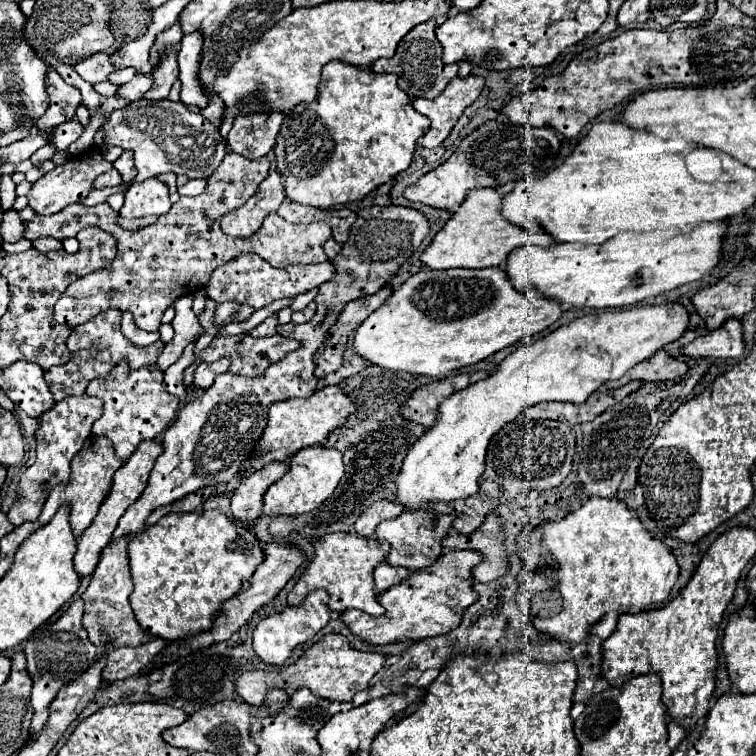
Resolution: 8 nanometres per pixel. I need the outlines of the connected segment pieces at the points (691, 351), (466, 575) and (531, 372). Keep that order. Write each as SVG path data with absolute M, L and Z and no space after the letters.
M728 319L724 327L712 331L704 337L682 347L684 355L690 357L722 357L722 359L740 359L746 351L744 335L742 335L742 321Z
M472 549L448 551L440 559L436 559L432 567L410 573L406 583L400 583L400 587L394 587L388 593L380 593L380 605L386 609L384 615L372 617L360 609L352 609L348 613L342 613L342 621L350 627L354 635L366 639L372 645L386 645L402 639L418 641L426 637L436 637L440 633L448 633L458 627L464 609L478 599L478 593L472 587L472 569L480 561L482 555Z
M664 301L660 305L642 305L630 309L602 311L598 315L584 315L536 339L530 345L518 347L498 365L498 369L488 379L476 381L470 387L456 391L456 395L444 399L444 403L440 403L440 419L410 447L402 463L402 469L396 479L396 495L398 495L396 501L406 511L420 511L426 509L428 503L436 503L436 501L448 503L474 495L478 491L478 479L484 473L488 443L492 435L500 431L506 423L514 421L528 407L542 401L584 403L594 391L598 391L598 387L602 387L608 381L618 381L636 363L652 357L668 343L680 339L686 333L688 325L690 325L690 315L686 307L680 301Z

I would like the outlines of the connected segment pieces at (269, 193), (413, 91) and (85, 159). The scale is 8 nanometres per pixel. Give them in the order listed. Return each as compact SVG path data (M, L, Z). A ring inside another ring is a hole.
M270 171L268 177L260 183L258 193L252 195L242 207L228 211L222 219L222 231L230 237L248 237L256 233L268 213L278 211L284 201L284 183L278 171Z
M400 43L394 57L378 59L372 65L374 73L394 73L398 75L398 85L404 89L408 97L436 99L444 91L444 87L458 75L458 65L446 65L442 61L442 45L440 43Z
M96 149L94 151L88 151L88 153L82 153L78 155L78 159L68 159L64 165L58 165L54 171L42 175L30 189L28 193L28 199L30 199L30 207L38 213L38 215L52 215L56 211L62 211L64 207L68 207L70 203L82 203L90 189L92 189L92 183L98 175L106 173L112 169L112 163L104 161L102 153Z

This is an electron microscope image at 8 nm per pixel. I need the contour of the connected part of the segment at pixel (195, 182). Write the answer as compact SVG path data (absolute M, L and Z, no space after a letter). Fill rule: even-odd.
M190 179L184 187L178 187L180 195L200 195L206 189L206 179Z

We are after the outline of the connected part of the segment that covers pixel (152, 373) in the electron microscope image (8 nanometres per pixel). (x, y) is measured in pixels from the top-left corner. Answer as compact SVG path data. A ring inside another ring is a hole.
M124 365L124 381L108 377L108 379L94 379L88 385L88 395L100 397L104 401L103 413L92 426L92 434L112 441L116 457L128 459L130 453L138 447L138 443L146 439L160 439L164 431L174 423L178 413L178 399L164 391L162 371L152 367L142 367L132 371Z

